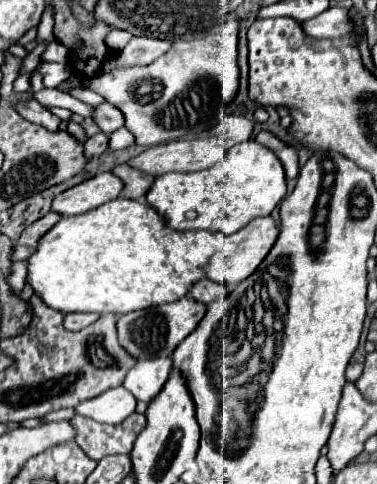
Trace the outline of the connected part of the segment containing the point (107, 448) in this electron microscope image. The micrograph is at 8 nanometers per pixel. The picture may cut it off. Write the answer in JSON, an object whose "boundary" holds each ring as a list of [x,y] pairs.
{"boundary":[[[133,413],[119,425],[105,425],[77,415],[71,423],[76,432],[77,445],[98,462],[105,455],[129,454],[139,431],[145,427],[145,415]]]}

